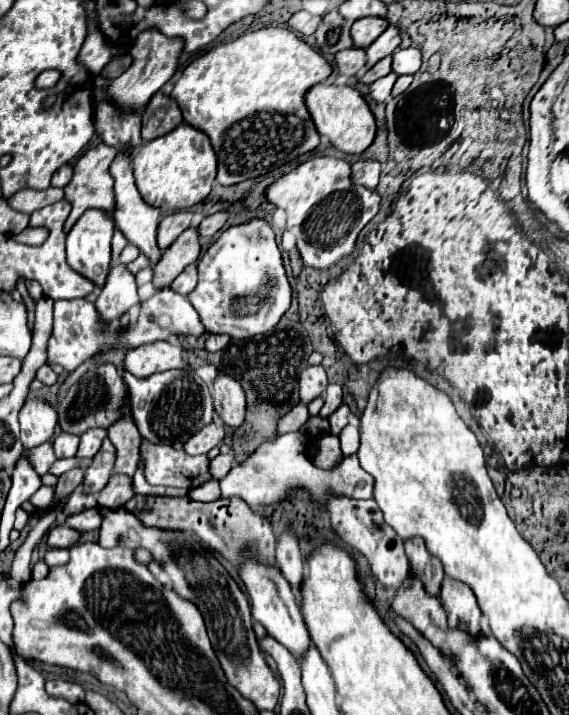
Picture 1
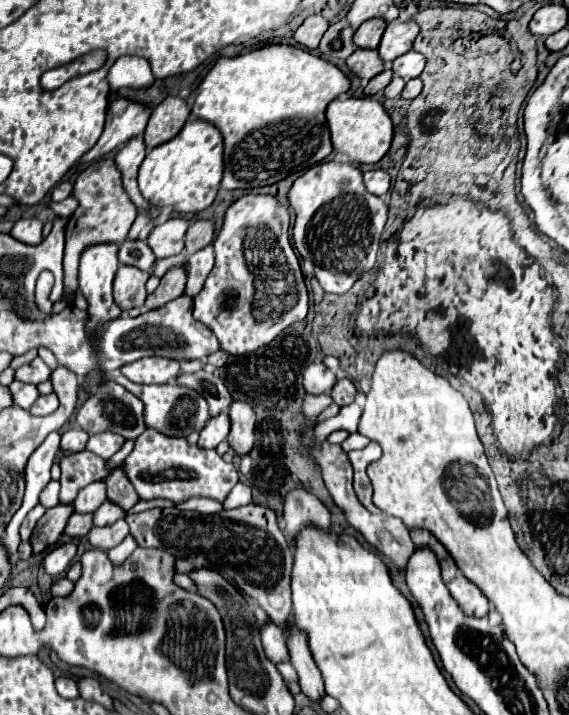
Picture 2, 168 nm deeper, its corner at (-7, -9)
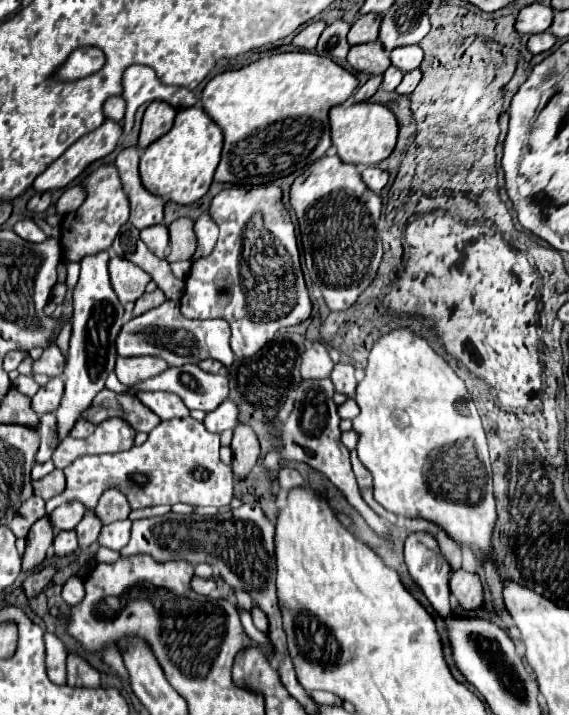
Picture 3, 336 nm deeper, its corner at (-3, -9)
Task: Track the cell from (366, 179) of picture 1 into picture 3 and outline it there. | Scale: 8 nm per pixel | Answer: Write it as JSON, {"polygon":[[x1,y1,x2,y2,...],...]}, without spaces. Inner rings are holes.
{"polygon":[[369,166,361,172,361,178,373,192,381,192,383,186,387,184,387,180,389,180,389,174,385,170,377,168,377,166]]}

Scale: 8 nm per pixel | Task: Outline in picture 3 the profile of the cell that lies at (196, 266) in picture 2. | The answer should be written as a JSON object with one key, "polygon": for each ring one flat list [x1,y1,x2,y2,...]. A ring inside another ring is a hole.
{"polygon":[[203,212,197,220,195,220,195,236,197,236,197,252,193,256,193,260,201,258,201,256,209,256,209,252,213,252,215,242,217,242,217,224,213,222,213,218]]}

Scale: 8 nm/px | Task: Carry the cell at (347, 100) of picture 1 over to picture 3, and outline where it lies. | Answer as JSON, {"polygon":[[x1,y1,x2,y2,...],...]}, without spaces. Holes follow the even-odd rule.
{"polygon":[[359,102,351,106,341,104,341,106,331,108,329,120,331,120,331,140,333,140,333,146,337,148,337,156,343,162,377,166,395,148,397,132,399,132,397,118,383,104,373,104,373,102]]}

